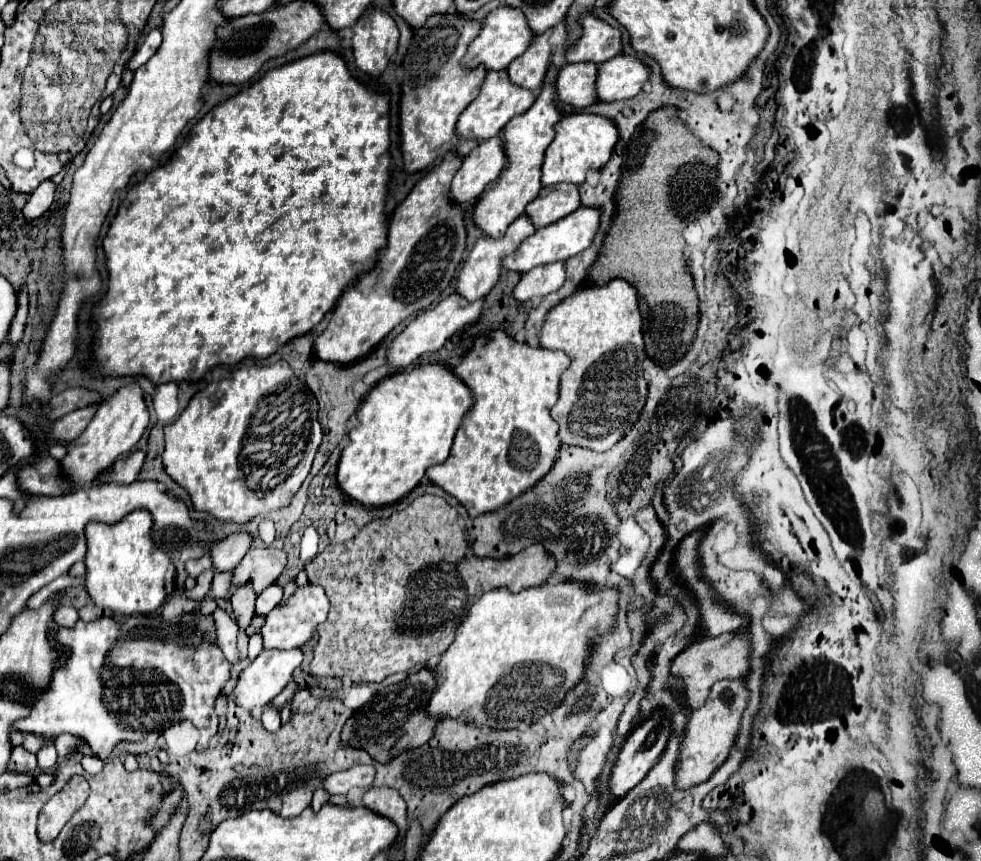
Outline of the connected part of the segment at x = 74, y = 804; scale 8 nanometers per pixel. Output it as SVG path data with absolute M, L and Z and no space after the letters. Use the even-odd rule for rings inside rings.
M73 775L73 779L69 779L69 783L43 805L37 821L37 837L43 843L51 843L87 797L89 783L81 775Z

